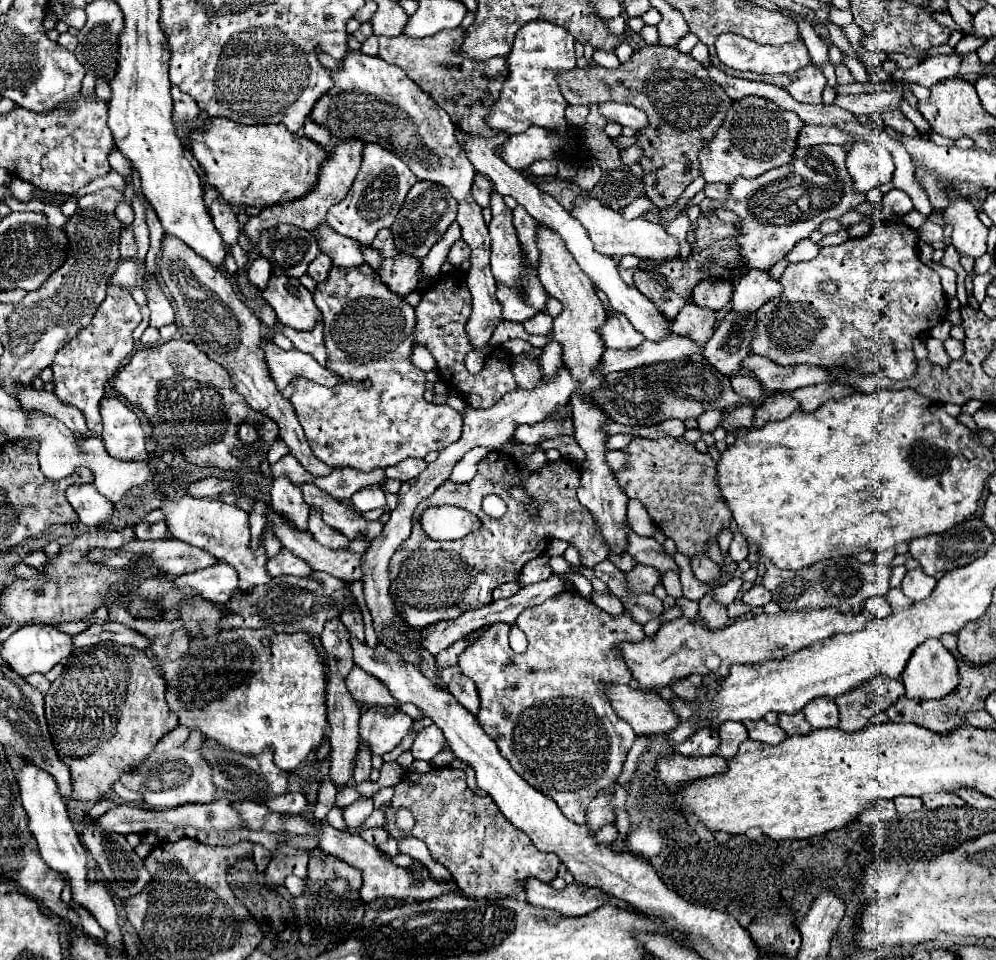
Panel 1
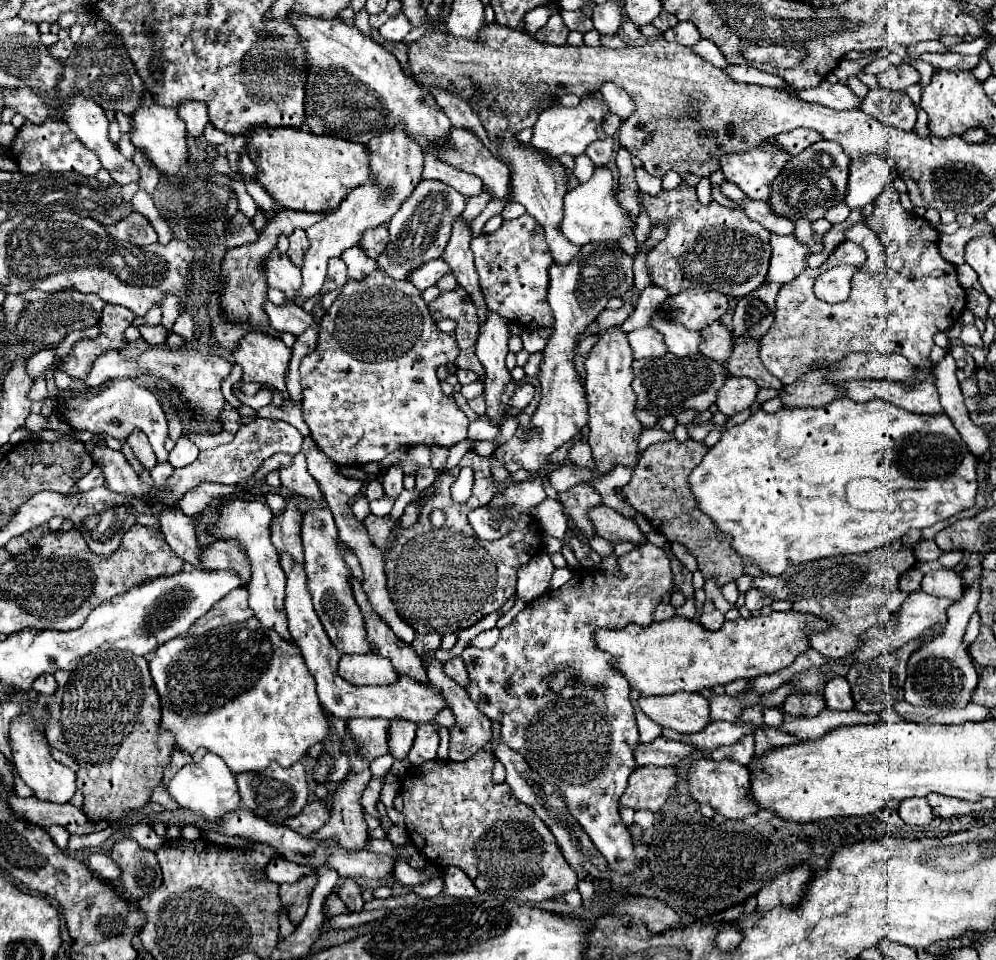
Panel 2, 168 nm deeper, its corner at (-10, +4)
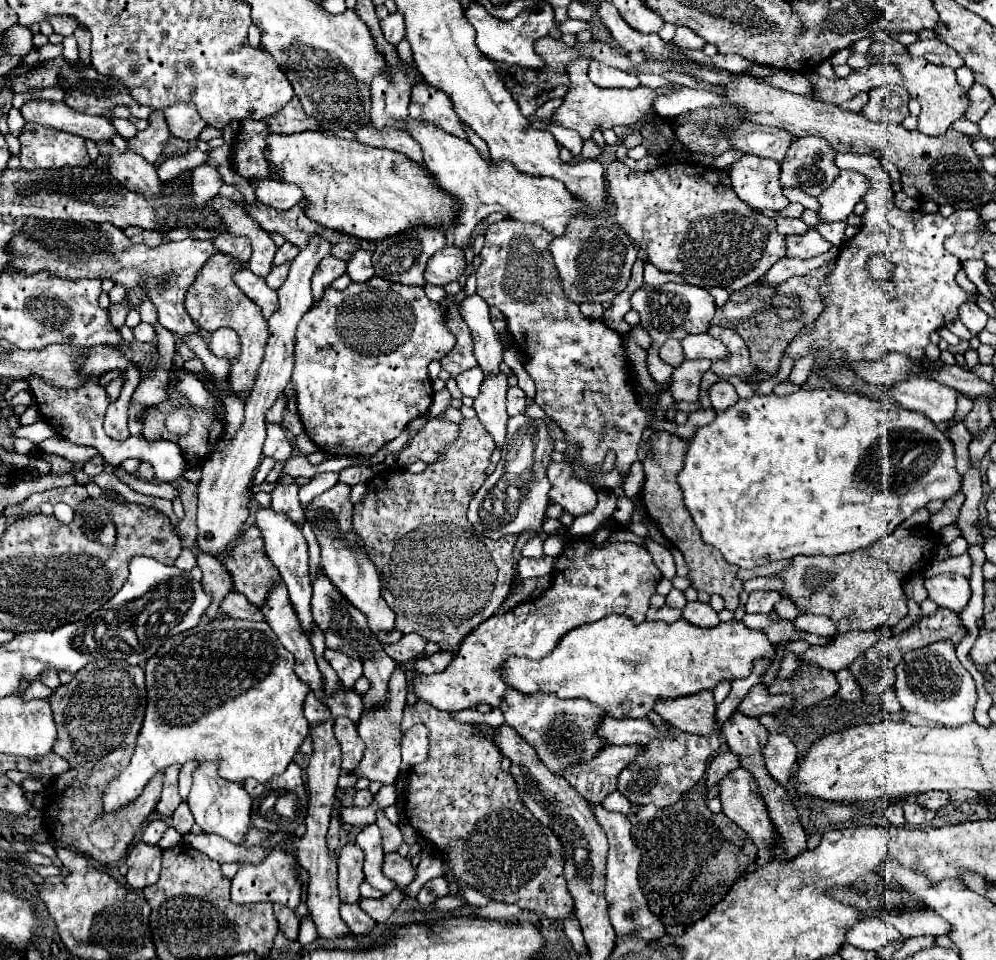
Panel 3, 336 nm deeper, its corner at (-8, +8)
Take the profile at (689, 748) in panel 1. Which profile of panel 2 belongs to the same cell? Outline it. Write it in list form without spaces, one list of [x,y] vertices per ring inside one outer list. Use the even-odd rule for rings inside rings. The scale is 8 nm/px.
[[[663,736],[655,738],[649,744],[639,744],[635,750],[637,766],[675,766],[675,762],[697,752],[693,744],[679,744],[677,740],[663,740]]]

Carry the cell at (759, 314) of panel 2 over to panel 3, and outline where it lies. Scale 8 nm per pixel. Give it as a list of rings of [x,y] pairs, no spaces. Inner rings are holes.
[[[833,246],[827,254],[821,254],[821,256],[817,256],[817,258],[809,258],[809,260],[793,260],[793,258],[783,256],[781,260],[777,260],[777,262],[769,268],[769,272],[763,276],[763,282],[777,286],[777,284],[789,280],[791,276],[803,276],[803,274],[811,272],[813,268],[827,264],[831,258],[837,258],[837,254],[839,254],[839,248]]]

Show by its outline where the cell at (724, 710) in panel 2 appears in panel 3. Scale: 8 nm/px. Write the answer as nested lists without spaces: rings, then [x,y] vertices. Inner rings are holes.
[[[757,684],[749,690],[749,694],[741,700],[739,704],[739,710],[745,714],[745,716],[753,716],[753,718],[759,718],[763,714],[777,714],[781,710],[795,710],[797,704],[795,704],[795,698],[789,694],[789,696],[783,696],[783,694],[769,694],[767,688],[763,684]]]

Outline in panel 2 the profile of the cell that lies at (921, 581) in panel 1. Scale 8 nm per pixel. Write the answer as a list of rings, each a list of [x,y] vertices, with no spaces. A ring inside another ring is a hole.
[[[937,570],[933,574],[923,576],[921,590],[931,596],[945,596],[951,600],[959,600],[963,596],[961,576],[955,570]]]

